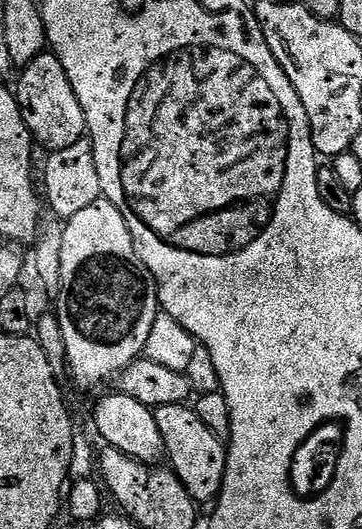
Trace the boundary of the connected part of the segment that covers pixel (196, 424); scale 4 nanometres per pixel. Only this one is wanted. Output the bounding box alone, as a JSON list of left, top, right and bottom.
[154,404,226,503]

